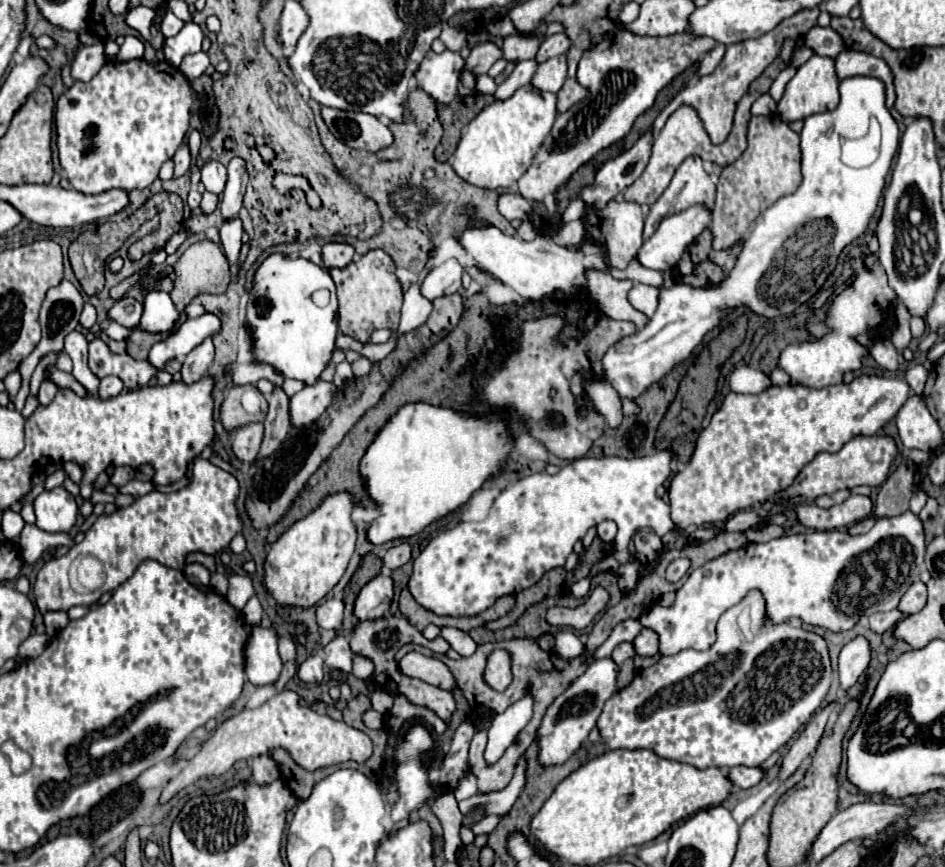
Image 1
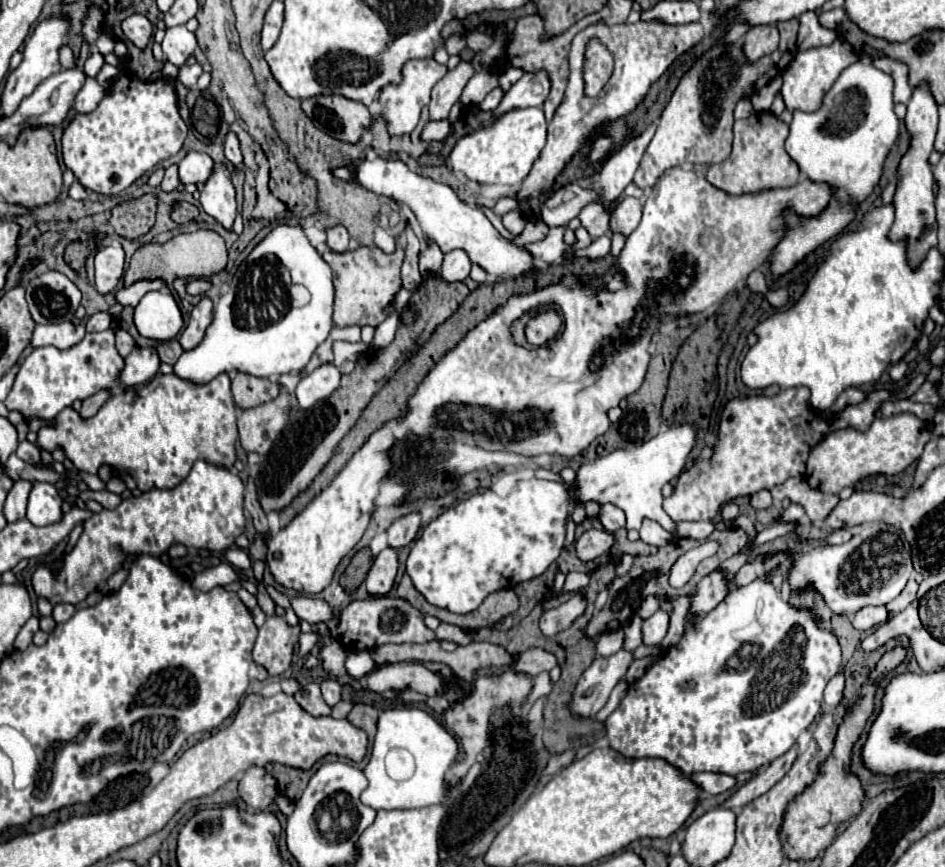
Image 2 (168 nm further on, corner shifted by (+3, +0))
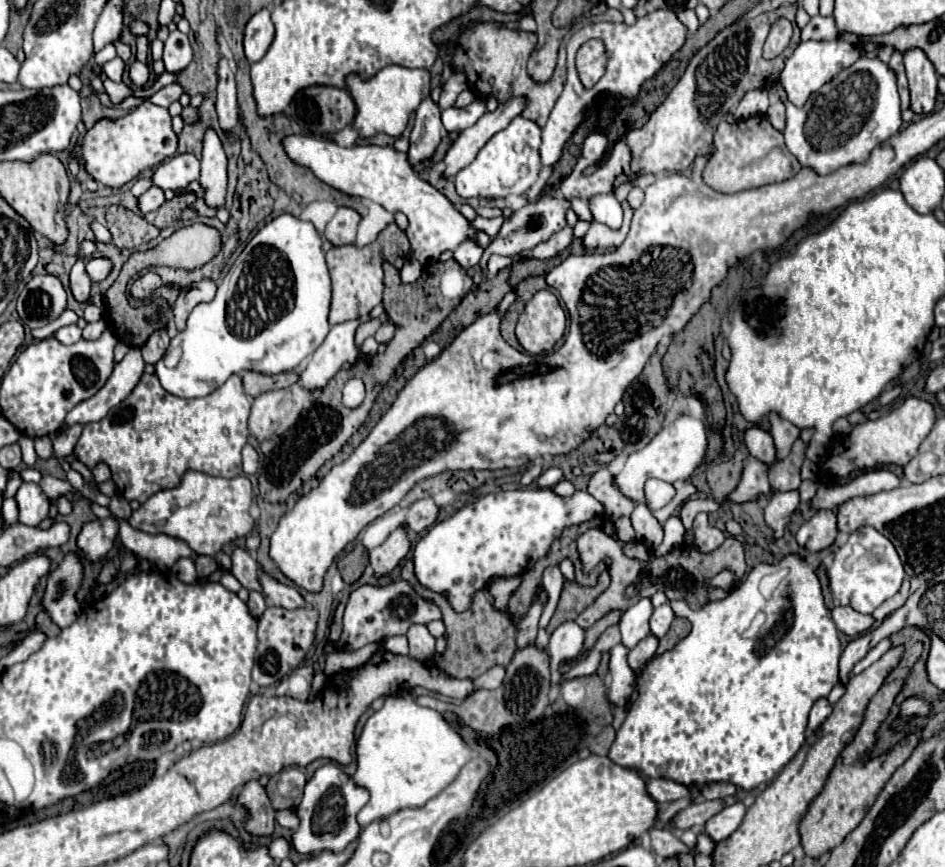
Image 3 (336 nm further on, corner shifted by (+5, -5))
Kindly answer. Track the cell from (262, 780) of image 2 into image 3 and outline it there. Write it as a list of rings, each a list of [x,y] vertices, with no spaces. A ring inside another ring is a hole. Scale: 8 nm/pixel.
[[[249,781],[239,789],[237,795],[239,803],[249,809],[249,821],[247,821],[247,833],[255,837],[269,837],[275,829],[275,811],[271,807],[271,801],[265,793],[265,789],[259,785],[259,781]]]

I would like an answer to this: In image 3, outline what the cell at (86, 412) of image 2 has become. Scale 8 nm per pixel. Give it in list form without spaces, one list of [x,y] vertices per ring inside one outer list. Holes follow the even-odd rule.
[[[73,425],[73,427],[69,427],[65,433],[61,433],[61,435],[57,435],[57,437],[53,439],[55,459],[61,461],[61,459],[65,459],[65,457],[69,457],[69,455],[73,453],[73,447],[75,447],[79,435],[81,435],[81,429],[83,429],[83,425]]]

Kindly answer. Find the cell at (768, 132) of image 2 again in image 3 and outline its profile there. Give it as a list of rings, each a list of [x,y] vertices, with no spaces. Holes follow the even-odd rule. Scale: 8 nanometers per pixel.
[[[755,115],[751,119],[735,123],[723,121],[715,131],[713,141],[715,153],[705,167],[703,179],[709,187],[721,193],[739,193],[745,189],[779,183],[795,177],[801,169],[801,163],[787,151],[783,133],[773,129],[765,115]]]

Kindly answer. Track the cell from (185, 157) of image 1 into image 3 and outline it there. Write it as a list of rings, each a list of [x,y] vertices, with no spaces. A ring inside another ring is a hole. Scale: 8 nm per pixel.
[[[151,187],[149,191],[145,191],[141,197],[137,197],[137,203],[139,203],[139,211],[141,213],[147,213],[147,211],[155,211],[157,207],[161,207],[165,201],[163,197],[163,191],[159,187]]]

